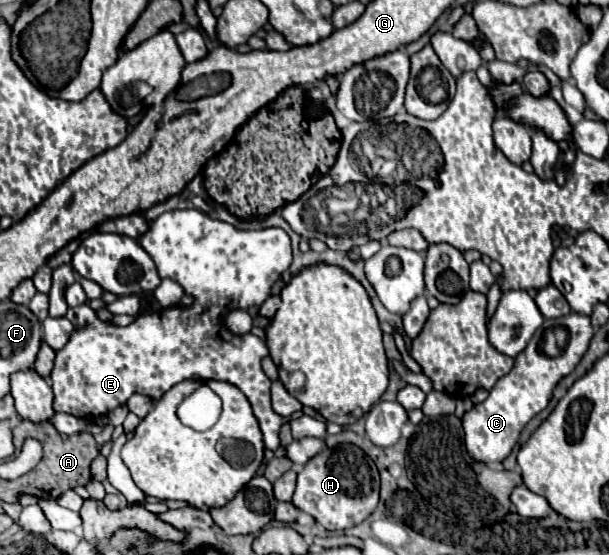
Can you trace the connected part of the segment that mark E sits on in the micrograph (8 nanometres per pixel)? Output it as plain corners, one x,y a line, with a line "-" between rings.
175,209
175,211
161,213
157,219
153,219
153,221
149,223
147,231
145,231
143,235
139,235
135,241
143,247
143,251
147,251
147,255
151,255
151,259
155,261
157,273
159,273
159,275
165,275
165,277
169,277
169,279
173,279
173,281
177,281
177,283
185,289
187,295
193,295
193,297
195,297
195,305
193,305
191,309
175,309
175,307
169,309
169,307
167,307
167,309
161,309
159,313
143,313
143,315
139,315
139,317
137,317
129,327
117,327
117,325
113,325
113,323
105,323
105,321
101,321
88,303
74,307
74,309
69,307
66,317
71,321
75,330
71,333
71,339
67,341
67,345
57,353
57,357
55,357
55,365
53,365
53,371
51,371
51,387
53,387
53,393
55,393
53,409
55,409
55,411
69,413
69,415
75,415
75,417
93,417
93,419
97,419
97,417
109,415
109,413
111,413
113,409
117,409
119,405
125,405
127,399
129,399
133,393
147,395
149,399
155,401
155,399
161,399
161,397
163,397
171,387
175,387
177,383
181,383
181,381
185,381
185,379
201,381
201,383
205,383
205,381
209,381
209,379
215,379
215,381
227,381
227,383
235,385
235,387
237,387
237,389
239,389
239,391
249,399
251,409
253,409
253,415
257,417
259,427
261,427
261,433
263,433
265,449
269,449
269,451
277,451
277,447
279,447
279,431
281,431
283,423
287,423
285,417
291,417
293,413
301,411
303,405
301,405
293,395
287,393
287,389
283,387
283,383
281,383
279,379
273,381
271,385
271,379
263,373
263,369
261,369
261,359
267,355
267,347
265,347
263,339
261,339
261,337
255,337
255,335
233,335
233,333
225,327
223,319
225,319
225,315
227,315
229,311
233,311
233,309
247,309
247,307
251,307
251,305
261,305
261,303
269,297
271,285
281,277
281,273
283,273
283,271
289,267
289,263
291,263
291,241
289,241
289,237
287,237
287,233
285,233
283,229
237,231
235,227
231,227
231,225
227,225
227,223
223,223
223,221
209,219
205,213
201,213
201,211
197,211
197,209

